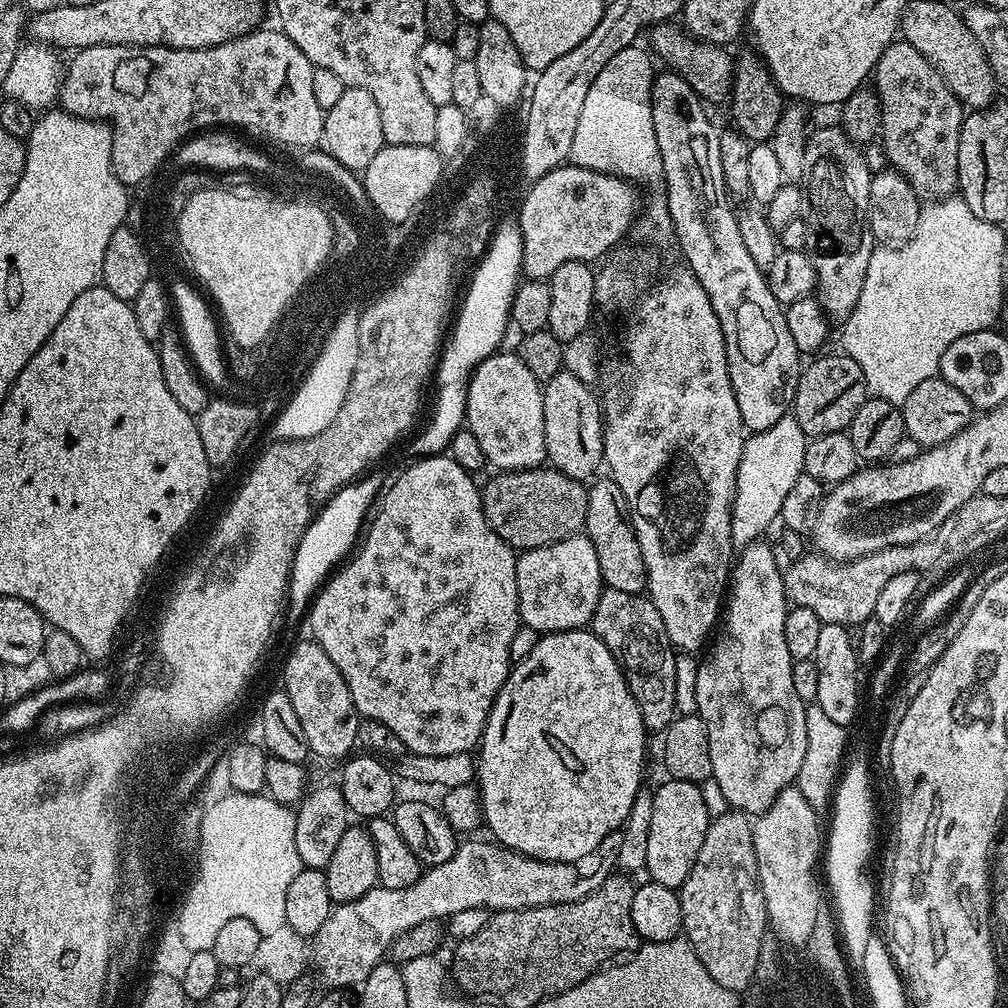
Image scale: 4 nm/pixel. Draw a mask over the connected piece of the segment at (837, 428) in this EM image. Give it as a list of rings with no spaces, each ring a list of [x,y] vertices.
[[[843,354],[824,355],[817,355],[813,359],[817,360],[801,371],[796,397],[792,400],[791,411],[798,426],[802,426],[804,435],[809,438],[847,430],[854,414],[858,414],[858,406],[862,406],[866,398],[862,366],[858,366],[854,358]]]

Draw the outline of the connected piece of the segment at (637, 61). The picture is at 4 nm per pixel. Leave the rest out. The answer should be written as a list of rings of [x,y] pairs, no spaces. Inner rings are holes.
[[[633,46],[614,54],[602,74],[598,74],[594,86],[590,86],[582,118],[578,118],[578,130],[574,130],[570,160],[577,168],[622,176],[641,185],[661,183],[662,154],[658,154],[652,117],[654,71],[648,62],[649,53],[645,52],[640,46]]]

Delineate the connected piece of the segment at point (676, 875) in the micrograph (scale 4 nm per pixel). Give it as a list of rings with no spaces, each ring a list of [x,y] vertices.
[[[671,778],[665,781],[660,789],[652,792],[646,872],[647,875],[652,875],[649,876],[651,883],[678,890],[686,882],[694,866],[694,858],[698,858],[698,850],[702,850],[702,838],[706,838],[710,817],[706,810],[706,802],[702,802],[702,790],[699,784]]]

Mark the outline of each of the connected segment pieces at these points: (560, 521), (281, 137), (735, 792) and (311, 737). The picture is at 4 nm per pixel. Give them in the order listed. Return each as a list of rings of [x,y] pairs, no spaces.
[[[551,466],[527,468],[517,472],[500,470],[495,475],[496,477],[482,488],[486,522],[490,522],[494,534],[498,534],[498,538],[502,538],[502,542],[506,542],[513,550],[550,546],[554,542],[566,539],[567,536],[577,535],[583,529],[588,490],[581,481],[570,478]]]
[[[261,26],[218,46],[205,48],[128,48],[103,44],[81,48],[66,64],[58,104],[63,111],[84,120],[103,120],[112,130],[112,169],[125,186],[140,186],[182,144],[179,137],[189,130],[236,130],[241,128],[260,140],[312,150],[324,138],[325,109],[314,98],[313,64],[284,33]]]
[[[764,543],[745,544],[741,551],[744,553],[741,556],[739,553],[735,557],[734,567],[730,573],[730,595],[722,608],[722,623],[719,625],[718,635],[715,637],[715,640],[717,639],[716,645],[714,645],[714,640],[711,647],[707,649],[707,652],[709,651],[708,657],[704,661],[701,659],[696,666],[698,670],[698,682],[696,683],[698,706],[696,710],[702,718],[702,722],[706,722],[706,734],[710,734],[712,779],[718,782],[718,786],[722,786],[722,794],[726,794],[728,805],[735,811],[745,814],[764,812],[774,802],[774,798],[778,798],[778,794],[782,794],[784,788],[793,787],[796,783],[798,770],[802,770],[802,758],[806,758],[806,701],[798,698],[798,694],[794,694],[794,674],[792,673],[794,661],[789,648],[786,646],[786,634],[784,633],[790,601],[784,593],[784,573],[781,565],[776,565],[776,552],[770,545]]]
[[[305,638],[301,644],[293,646],[284,664],[282,691],[294,705],[298,722],[302,722],[308,750],[313,757],[321,756],[324,760],[340,762],[353,751],[352,747],[357,747],[356,735],[362,717],[354,706],[354,698],[350,698],[346,678],[342,678],[338,666],[330,662],[326,650],[322,650],[322,646],[318,646],[315,640]]]

